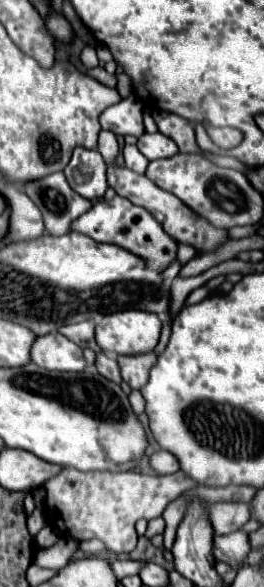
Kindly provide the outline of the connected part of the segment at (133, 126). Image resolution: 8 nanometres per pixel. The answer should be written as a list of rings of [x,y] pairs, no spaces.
[[[131,94],[129,98],[121,100],[119,104],[115,106],[109,106],[101,116],[99,116],[99,122],[101,122],[101,128],[103,130],[109,130],[117,136],[141,136],[145,132],[143,128],[143,114],[141,114],[141,100]]]

